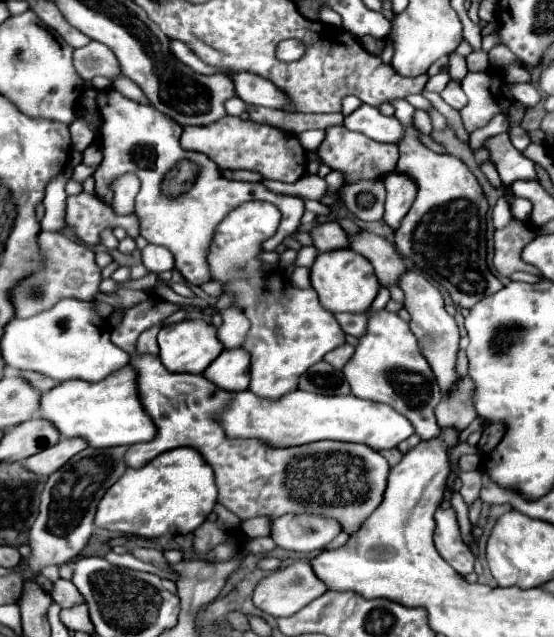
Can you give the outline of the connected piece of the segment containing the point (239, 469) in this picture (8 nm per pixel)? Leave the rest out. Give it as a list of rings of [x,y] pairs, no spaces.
[[[132,353],[130,365],[136,371],[138,395],[144,411],[156,425],[156,435],[148,443],[130,445],[124,463],[138,469],[152,461],[156,455],[174,447],[194,447],[210,463],[218,483],[218,503],[226,505],[242,521],[256,515],[270,515],[272,519],[282,513],[318,513],[340,521],[342,529],[350,535],[360,529],[366,517],[380,505],[388,461],[368,445],[316,441],[294,449],[268,449],[262,441],[226,439],[216,417],[230,401],[230,393],[206,381],[204,375],[170,373],[158,355]]]

